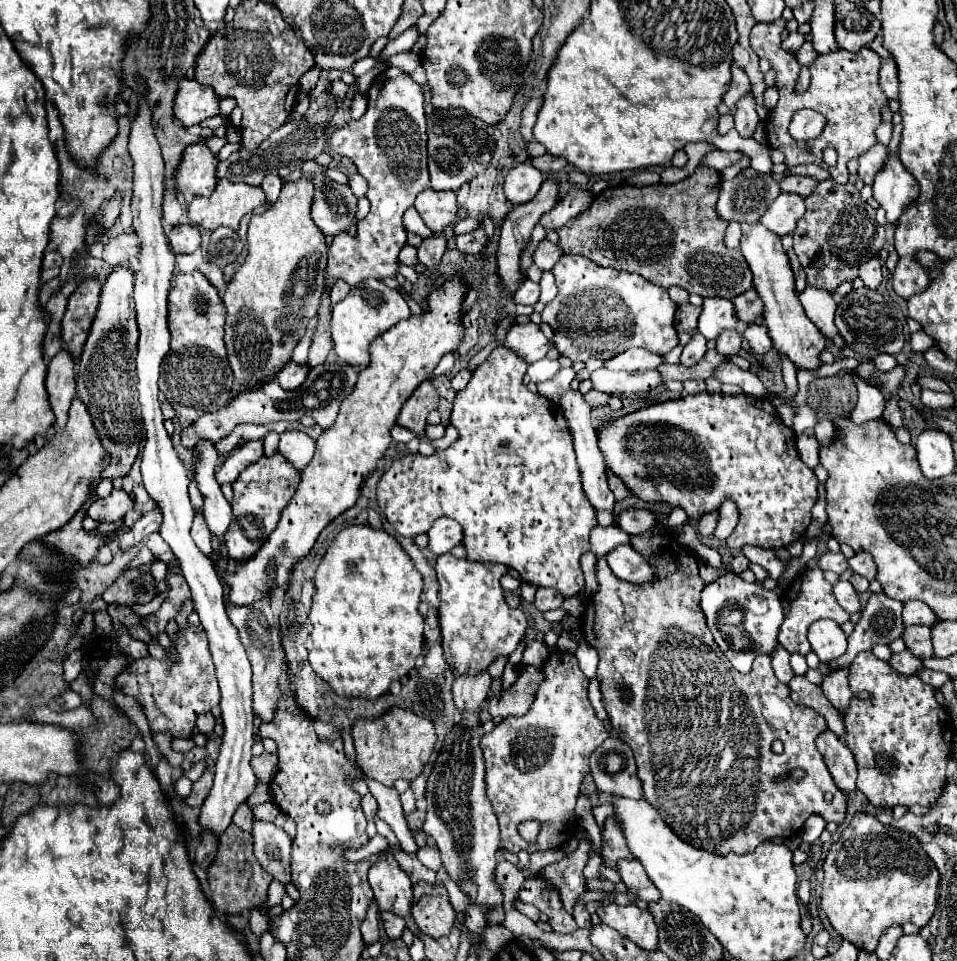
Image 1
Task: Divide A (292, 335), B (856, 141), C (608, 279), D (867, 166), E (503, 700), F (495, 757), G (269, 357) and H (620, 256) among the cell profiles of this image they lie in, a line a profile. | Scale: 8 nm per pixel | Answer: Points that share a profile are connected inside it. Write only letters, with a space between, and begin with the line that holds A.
A G
B
C
D
E
F
H

